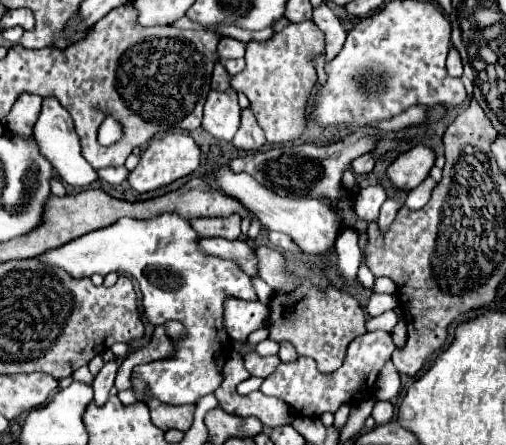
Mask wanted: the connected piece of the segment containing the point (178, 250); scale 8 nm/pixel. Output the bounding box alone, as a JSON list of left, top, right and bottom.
[37,214,257,406]

